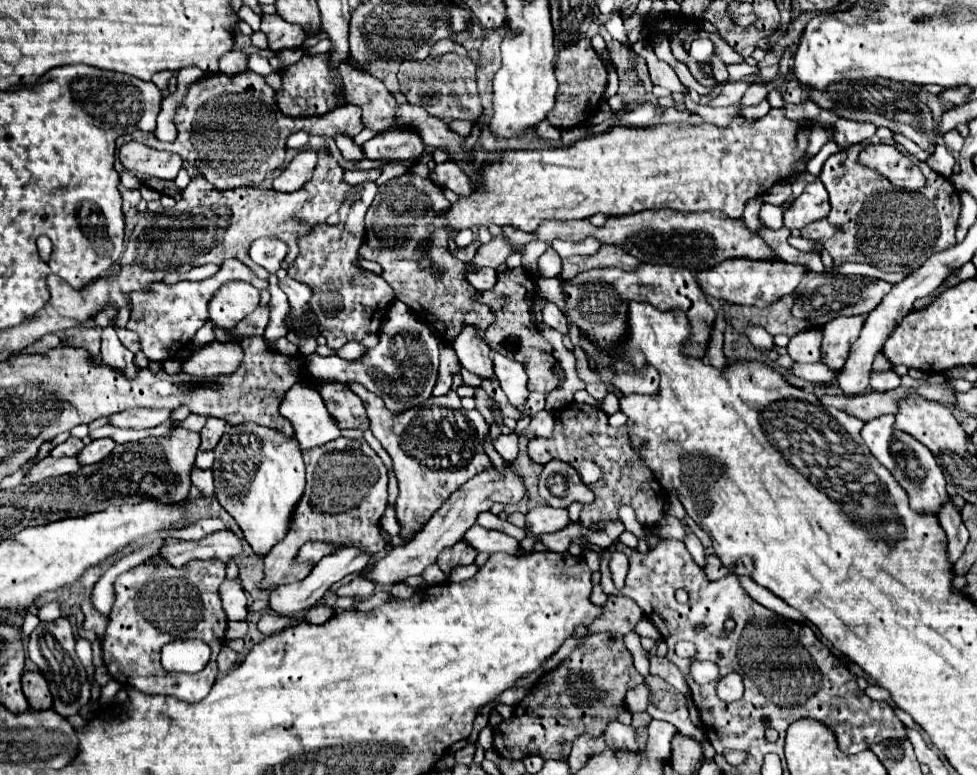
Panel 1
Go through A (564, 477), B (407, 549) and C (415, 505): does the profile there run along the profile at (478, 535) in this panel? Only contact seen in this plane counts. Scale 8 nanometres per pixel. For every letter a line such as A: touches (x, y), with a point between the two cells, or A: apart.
A: apart
B: touches (468, 530)
C: apart

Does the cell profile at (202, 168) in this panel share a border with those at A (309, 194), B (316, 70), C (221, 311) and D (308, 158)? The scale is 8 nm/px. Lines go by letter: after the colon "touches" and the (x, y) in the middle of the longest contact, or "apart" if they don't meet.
A: touches (225, 189)
B: touches (281, 111)
C: apart
D: touches (279, 169)

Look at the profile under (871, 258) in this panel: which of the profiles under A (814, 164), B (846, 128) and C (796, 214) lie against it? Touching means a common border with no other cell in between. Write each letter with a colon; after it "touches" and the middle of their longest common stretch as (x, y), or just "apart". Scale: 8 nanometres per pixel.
A: touches (826, 160)
B: touches (853, 145)
C: touches (828, 201)

